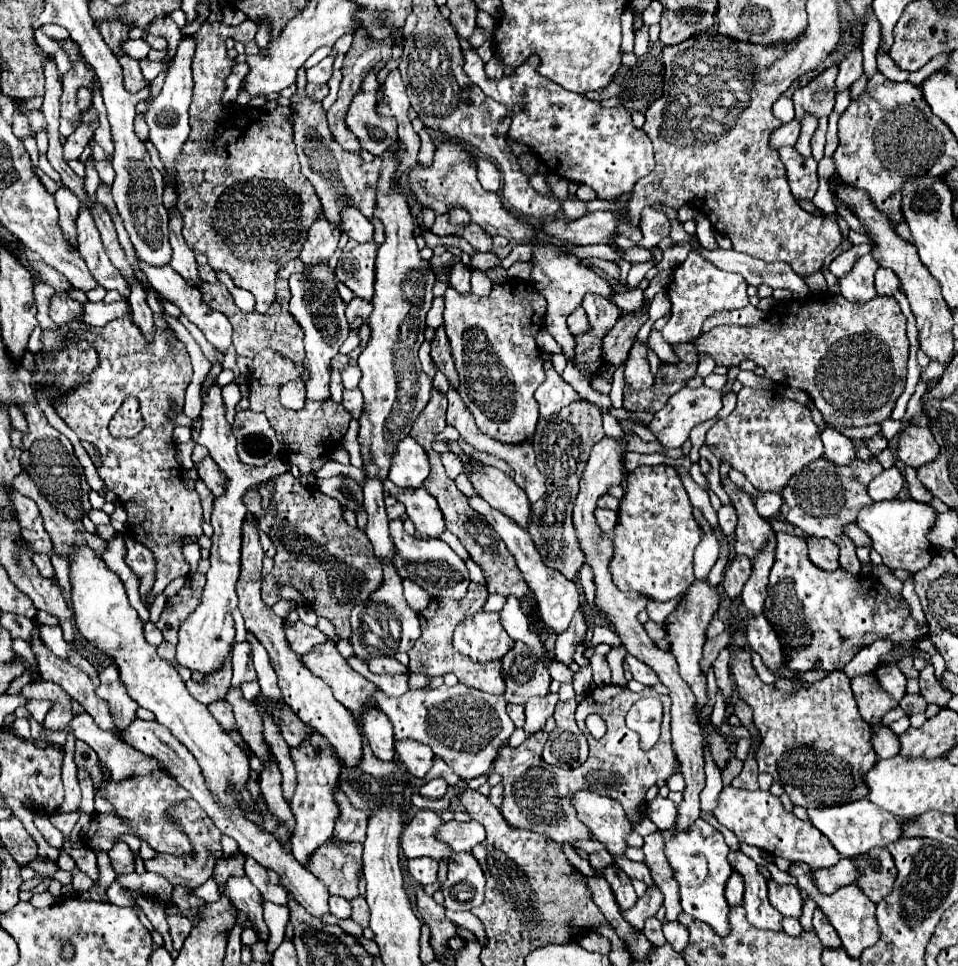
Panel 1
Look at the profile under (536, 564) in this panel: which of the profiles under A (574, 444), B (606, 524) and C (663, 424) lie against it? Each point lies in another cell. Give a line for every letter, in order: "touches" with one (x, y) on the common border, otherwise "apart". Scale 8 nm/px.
A: touches (544, 562)
B: apart
C: apart

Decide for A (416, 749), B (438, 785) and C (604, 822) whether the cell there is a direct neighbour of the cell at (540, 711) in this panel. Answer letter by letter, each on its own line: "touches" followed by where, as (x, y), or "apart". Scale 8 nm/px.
A: apart
B: apart
C: apart

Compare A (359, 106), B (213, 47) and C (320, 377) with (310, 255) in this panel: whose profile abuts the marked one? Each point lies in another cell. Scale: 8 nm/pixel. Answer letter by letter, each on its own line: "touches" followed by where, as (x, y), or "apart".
A: apart
B: touches (307, 233)
C: touches (316, 264)

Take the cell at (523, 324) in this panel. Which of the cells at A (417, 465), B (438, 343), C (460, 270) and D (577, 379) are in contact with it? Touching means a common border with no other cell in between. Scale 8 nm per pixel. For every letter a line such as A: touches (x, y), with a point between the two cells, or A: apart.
A: apart
B: touches (451, 354)
C: touches (456, 290)
D: touches (544, 300)

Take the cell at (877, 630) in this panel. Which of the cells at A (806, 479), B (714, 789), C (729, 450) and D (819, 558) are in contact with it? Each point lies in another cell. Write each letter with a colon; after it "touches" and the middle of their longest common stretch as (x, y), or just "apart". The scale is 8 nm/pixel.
A: touches (849, 572)
B: apart
C: apart
D: touches (815, 564)

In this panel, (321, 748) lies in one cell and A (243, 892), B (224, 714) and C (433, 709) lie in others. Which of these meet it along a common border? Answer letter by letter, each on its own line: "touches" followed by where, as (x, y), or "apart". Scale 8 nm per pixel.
A: apart
B: apart
C: apart

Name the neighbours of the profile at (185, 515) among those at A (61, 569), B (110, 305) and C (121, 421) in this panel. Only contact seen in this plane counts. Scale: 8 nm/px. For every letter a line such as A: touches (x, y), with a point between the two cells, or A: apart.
A: apart
B: touches (110, 320)
C: touches (117, 410)

